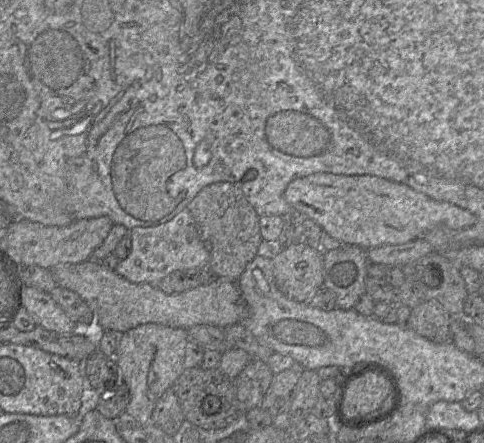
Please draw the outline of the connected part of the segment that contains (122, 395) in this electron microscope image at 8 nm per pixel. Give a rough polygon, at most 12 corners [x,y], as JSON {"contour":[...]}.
{"contour":[[125,382],[95,391],[92,404],[116,420],[129,402]]}

